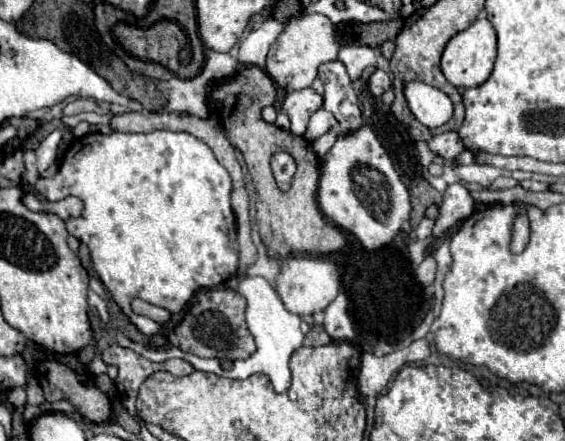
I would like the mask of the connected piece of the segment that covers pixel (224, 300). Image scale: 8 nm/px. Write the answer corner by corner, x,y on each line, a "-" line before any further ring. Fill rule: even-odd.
227,287
201,291
195,297
193,307
185,315
185,319
169,333
169,343
179,347
181,351
193,353
197,357
213,357
213,359
247,359
255,353
255,339
245,323
245,299

